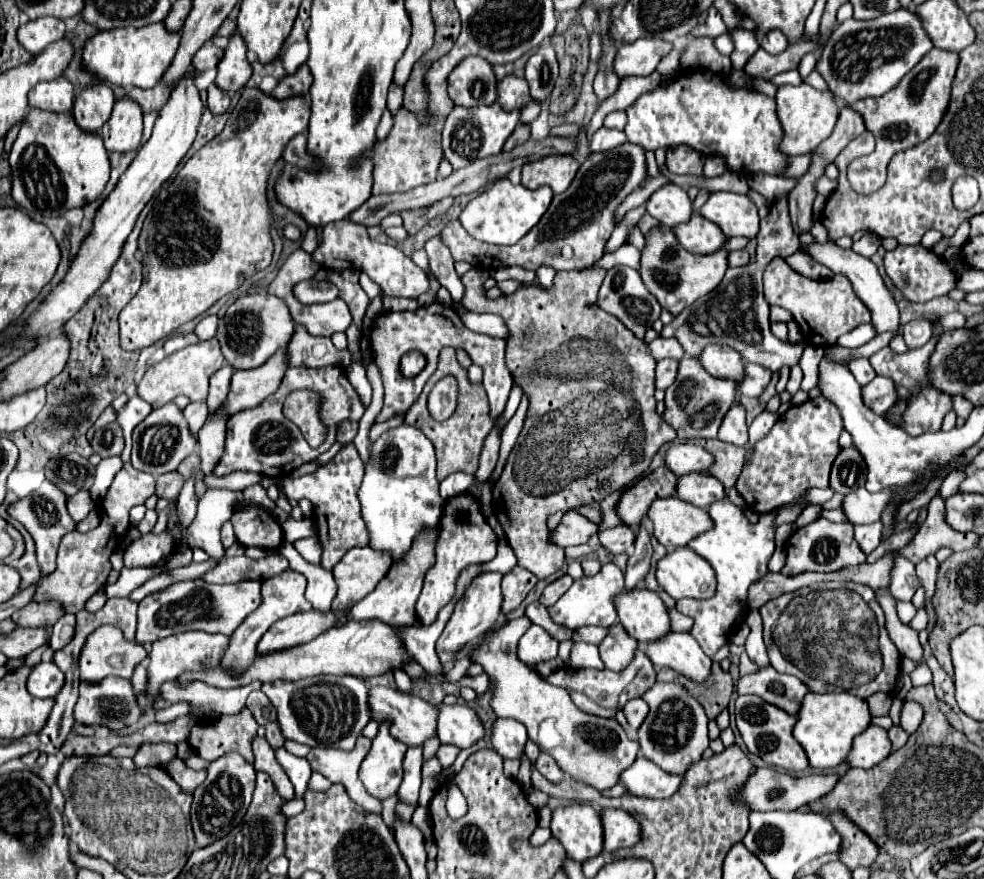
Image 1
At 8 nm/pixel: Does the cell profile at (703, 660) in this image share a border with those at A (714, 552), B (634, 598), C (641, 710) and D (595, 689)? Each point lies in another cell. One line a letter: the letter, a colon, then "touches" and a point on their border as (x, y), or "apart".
A: touches (699, 645)
B: touches (657, 639)
C: apart
D: touches (646, 656)

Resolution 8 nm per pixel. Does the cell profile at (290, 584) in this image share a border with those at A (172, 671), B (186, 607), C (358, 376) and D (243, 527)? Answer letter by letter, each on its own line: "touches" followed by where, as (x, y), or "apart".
A: touches (225, 650)
B: touches (252, 612)
C: apart
D: apart

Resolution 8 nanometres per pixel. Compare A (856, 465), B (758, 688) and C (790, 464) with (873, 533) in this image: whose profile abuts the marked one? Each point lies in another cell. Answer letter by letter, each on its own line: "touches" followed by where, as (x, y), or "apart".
A: apart
B: apart
C: apart

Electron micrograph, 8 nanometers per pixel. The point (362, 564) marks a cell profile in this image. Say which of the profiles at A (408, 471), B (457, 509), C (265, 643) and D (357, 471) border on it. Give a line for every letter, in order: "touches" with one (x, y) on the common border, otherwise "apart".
A: touches (383, 550)
B: apart
C: touches (339, 612)
D: touches (347, 551)

